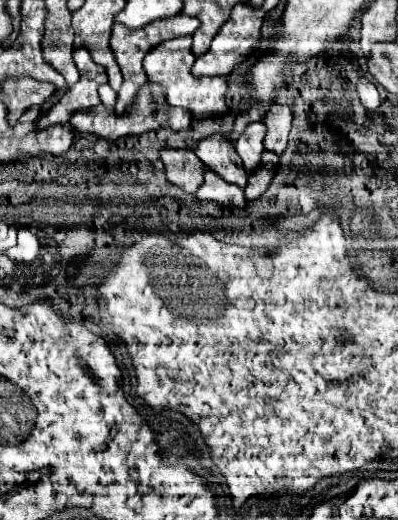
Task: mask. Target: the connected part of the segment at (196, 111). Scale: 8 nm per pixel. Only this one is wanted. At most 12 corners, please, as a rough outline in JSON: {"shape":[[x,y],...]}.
{"shape":[[192,37],[144,57],[166,101],[194,119],[228,111],[226,77],[194,77]]}

